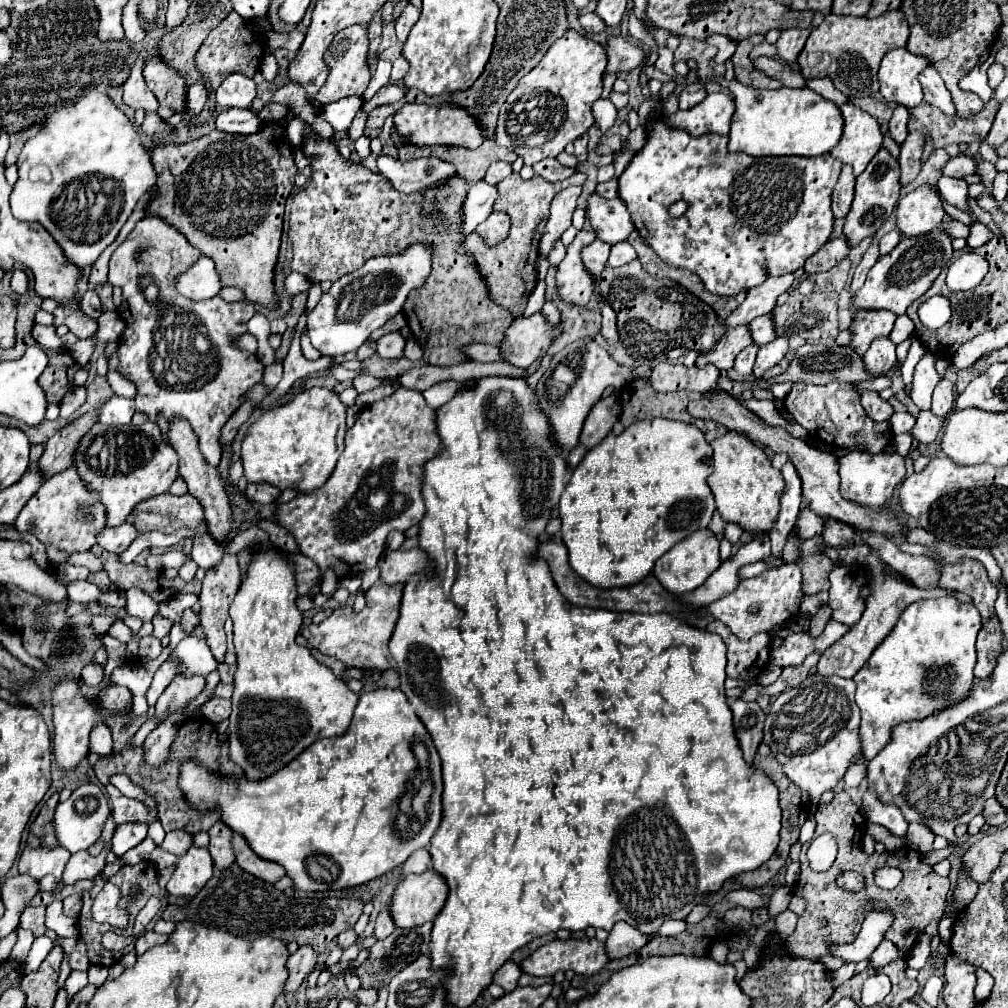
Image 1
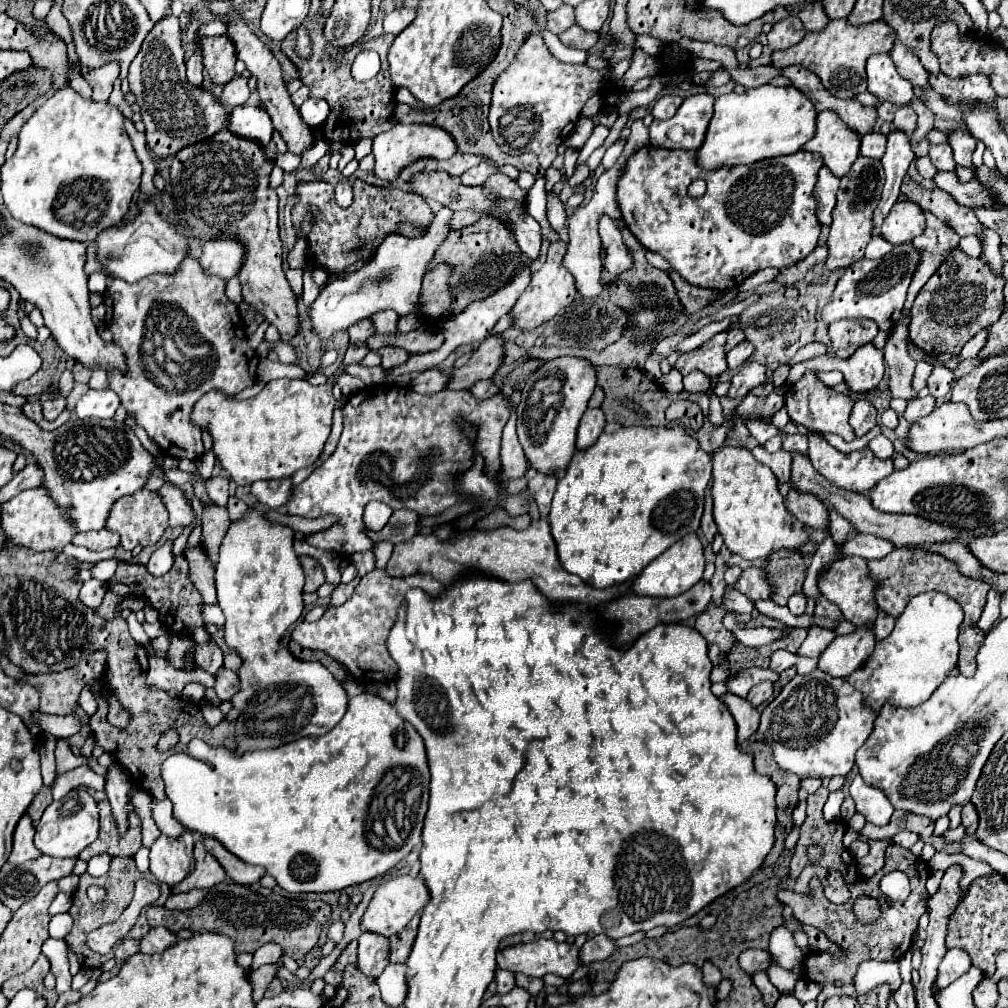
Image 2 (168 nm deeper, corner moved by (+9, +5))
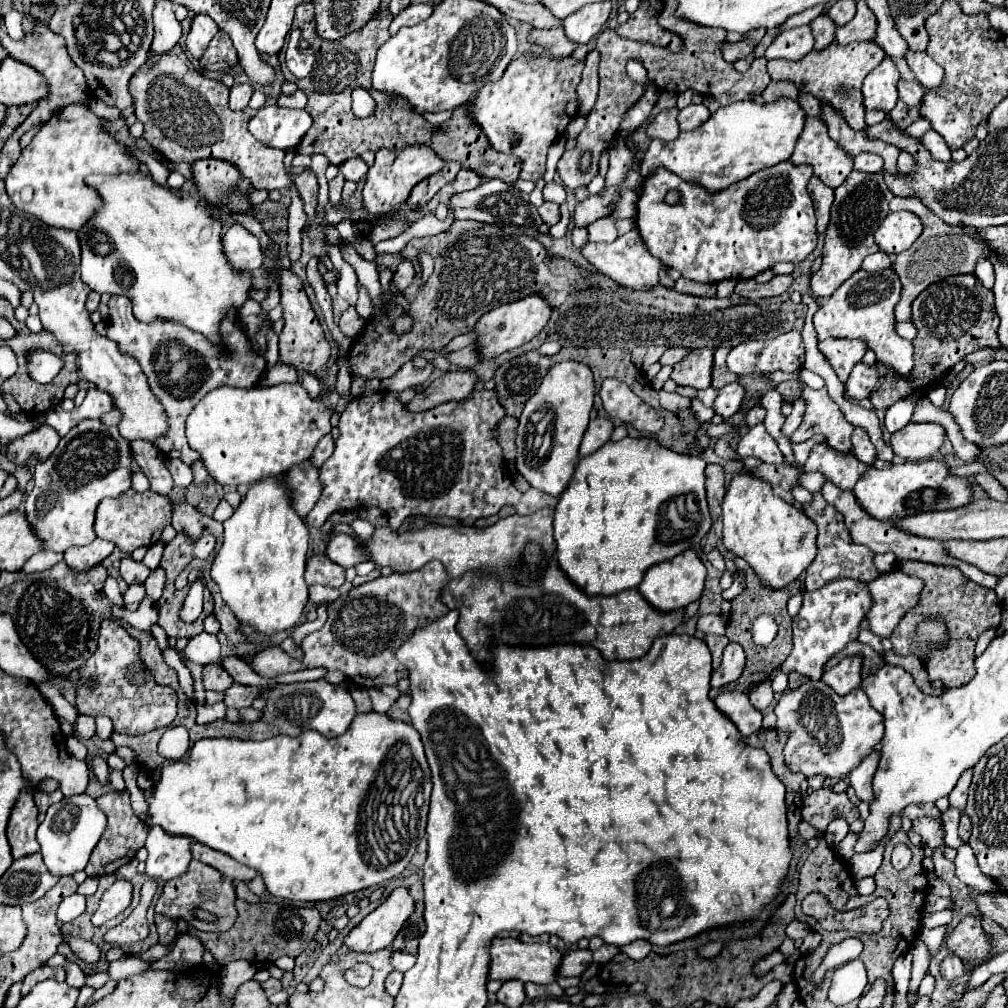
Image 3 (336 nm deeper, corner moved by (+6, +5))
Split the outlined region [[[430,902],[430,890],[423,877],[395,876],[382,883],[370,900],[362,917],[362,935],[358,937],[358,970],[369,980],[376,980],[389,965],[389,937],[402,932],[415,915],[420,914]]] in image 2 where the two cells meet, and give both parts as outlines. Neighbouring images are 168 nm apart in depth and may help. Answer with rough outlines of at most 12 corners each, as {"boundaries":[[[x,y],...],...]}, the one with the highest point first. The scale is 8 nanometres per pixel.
{"boundaries":[[[423,877],[382,883],[361,930],[402,932],[430,902]],[[363,931],[358,970],[376,980],[389,965],[389,937]]]}

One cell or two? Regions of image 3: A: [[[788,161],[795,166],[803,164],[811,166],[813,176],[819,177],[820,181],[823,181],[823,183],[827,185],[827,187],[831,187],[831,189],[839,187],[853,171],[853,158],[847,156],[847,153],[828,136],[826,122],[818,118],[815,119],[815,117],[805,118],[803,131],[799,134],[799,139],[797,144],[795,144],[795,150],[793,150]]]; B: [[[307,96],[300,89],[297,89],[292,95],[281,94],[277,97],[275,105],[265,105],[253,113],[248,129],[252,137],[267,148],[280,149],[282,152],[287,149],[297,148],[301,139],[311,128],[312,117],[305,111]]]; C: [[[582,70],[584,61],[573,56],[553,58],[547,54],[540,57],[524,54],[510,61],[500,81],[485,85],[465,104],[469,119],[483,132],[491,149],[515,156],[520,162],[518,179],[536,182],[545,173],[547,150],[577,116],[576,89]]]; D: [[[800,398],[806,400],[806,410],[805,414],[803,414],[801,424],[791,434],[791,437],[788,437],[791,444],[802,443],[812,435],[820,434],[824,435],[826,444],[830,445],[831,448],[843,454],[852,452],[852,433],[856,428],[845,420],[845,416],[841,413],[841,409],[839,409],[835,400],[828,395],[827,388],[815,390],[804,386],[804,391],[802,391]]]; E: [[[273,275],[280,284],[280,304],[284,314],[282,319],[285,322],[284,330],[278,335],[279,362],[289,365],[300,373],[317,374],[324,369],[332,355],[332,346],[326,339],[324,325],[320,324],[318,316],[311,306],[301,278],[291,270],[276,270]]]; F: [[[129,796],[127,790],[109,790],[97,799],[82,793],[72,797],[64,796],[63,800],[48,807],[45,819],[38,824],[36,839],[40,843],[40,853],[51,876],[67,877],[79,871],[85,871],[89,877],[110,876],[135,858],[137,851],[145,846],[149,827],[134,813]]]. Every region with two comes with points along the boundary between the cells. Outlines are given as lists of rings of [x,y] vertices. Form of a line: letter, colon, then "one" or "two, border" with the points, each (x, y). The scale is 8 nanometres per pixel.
A: one
B: two, border (275, 104), (281, 107), (303, 108)
C: one
D: one
E: one
F: two, border (96, 799), (96, 805), (104, 814), (106, 824), (89, 855), (84, 870)

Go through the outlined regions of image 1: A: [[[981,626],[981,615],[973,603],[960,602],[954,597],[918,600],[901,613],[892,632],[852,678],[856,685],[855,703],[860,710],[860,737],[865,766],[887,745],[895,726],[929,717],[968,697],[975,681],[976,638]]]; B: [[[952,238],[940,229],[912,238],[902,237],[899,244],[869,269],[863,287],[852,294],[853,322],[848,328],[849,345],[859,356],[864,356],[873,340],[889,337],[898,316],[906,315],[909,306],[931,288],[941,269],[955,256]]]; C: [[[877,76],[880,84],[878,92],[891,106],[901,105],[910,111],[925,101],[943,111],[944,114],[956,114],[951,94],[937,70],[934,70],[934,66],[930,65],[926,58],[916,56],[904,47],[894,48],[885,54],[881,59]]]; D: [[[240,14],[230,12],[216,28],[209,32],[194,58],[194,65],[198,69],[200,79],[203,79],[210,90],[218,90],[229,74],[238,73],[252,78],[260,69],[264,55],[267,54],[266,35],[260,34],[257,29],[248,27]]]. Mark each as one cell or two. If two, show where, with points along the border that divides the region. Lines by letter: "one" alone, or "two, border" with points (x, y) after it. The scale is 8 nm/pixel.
A: one
B: two, border (854, 313), (867, 309), (885, 309), (890, 310), (897, 317)
C: two, border (929, 65), (917, 77), (924, 100)
D: one

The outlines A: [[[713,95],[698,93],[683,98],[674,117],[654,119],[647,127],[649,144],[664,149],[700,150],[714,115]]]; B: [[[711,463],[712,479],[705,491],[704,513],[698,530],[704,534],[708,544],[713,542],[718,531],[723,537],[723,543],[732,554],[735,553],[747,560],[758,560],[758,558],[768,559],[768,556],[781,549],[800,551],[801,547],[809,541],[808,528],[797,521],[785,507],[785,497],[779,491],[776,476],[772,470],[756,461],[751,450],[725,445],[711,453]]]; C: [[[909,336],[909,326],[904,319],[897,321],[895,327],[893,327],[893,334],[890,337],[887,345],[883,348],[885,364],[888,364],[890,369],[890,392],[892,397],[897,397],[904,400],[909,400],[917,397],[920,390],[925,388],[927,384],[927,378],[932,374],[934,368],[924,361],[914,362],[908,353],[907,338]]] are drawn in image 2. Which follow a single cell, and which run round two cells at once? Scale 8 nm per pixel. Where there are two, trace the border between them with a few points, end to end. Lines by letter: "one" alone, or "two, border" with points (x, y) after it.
A: one
B: two, border (710, 485), (712, 519), (717, 530)
C: two, border (915, 363), (910, 386), (917, 393)

